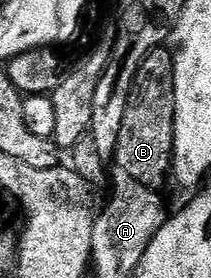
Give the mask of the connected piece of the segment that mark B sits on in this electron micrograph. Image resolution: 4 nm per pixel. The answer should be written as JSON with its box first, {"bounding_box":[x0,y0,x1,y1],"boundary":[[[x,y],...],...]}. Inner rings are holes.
{"bounding_box":[113,49,174,188],"boundary":[[[169,49],[150,50],[136,72],[128,109],[124,111],[124,125],[120,140],[116,140],[113,161],[124,168],[132,179],[153,188],[162,188],[172,174],[174,164],[174,55]]]}

